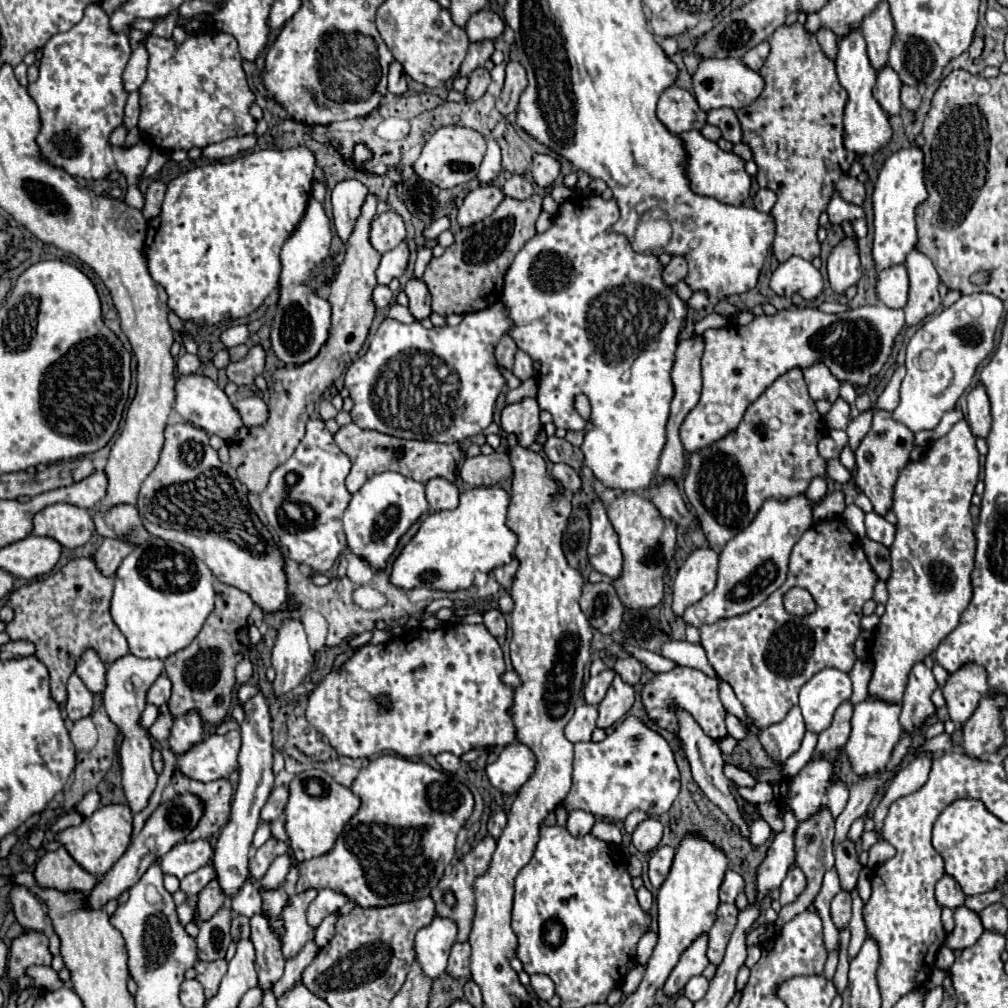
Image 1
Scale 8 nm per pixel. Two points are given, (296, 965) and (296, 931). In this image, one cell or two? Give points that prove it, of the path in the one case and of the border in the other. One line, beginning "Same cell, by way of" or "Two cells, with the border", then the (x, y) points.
Two cells, with the border (286, 961), (291, 960), (291, 958), (297, 956), (297, 954), (301, 952), (301, 950), (305, 947), (305, 944), (307, 944), (307, 942), (313, 941)

